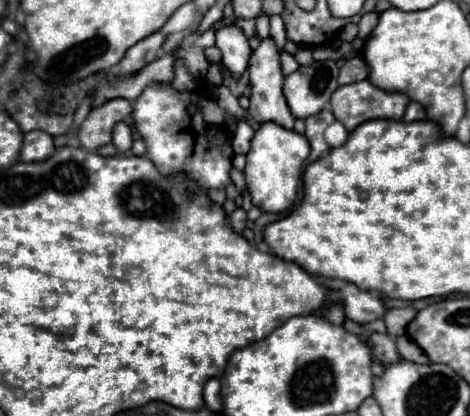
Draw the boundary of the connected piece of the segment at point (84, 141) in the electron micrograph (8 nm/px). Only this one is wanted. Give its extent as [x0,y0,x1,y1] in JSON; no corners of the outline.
[77,98,131,150]

